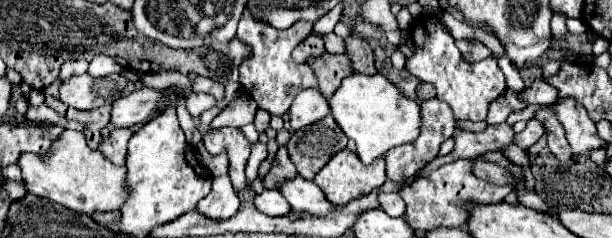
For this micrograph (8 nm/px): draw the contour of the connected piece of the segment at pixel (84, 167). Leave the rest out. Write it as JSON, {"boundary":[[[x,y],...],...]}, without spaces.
{"boundary":[[[64,129],[44,155],[22,153],[18,167],[28,193],[56,201],[76,213],[92,215],[94,209],[116,211],[120,203],[124,203],[124,197],[128,197],[128,189],[124,187],[126,167],[118,167],[110,163],[100,151],[92,151],[86,145],[84,133],[80,131]]]}

